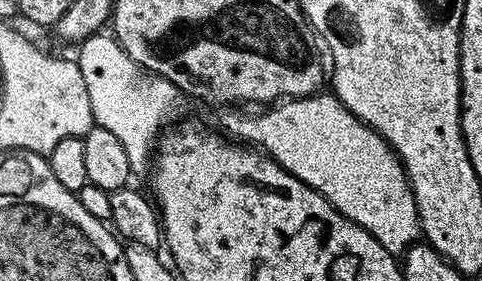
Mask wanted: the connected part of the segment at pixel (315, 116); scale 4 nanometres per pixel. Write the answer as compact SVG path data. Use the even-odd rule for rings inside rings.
M314 94L311 96L303 96L300 98L290 98L284 102L274 103L272 106L266 107L264 110L257 110L254 116L240 116L240 111L229 110L225 116L224 131L230 137L236 138L238 141L244 142L249 146L256 146L264 155L273 157L274 162L283 170L287 170L295 178L299 178L307 186L311 186L320 196L327 202L331 202L331 206L335 206L335 210L339 210L339 214L343 214L351 222L355 222L359 226L363 226L363 230L367 230L375 238L375 242L379 242L379 246L383 246L383 250L394 254L404 254L412 244L418 243L419 237L422 235L421 222L417 219L417 207L415 206L415 198L413 191L409 185L409 180L405 176L405 168L401 164L401 160L393 153L393 148L381 137L378 132L371 130L361 120L355 118L355 114L348 112L342 106L336 96L332 94Z

